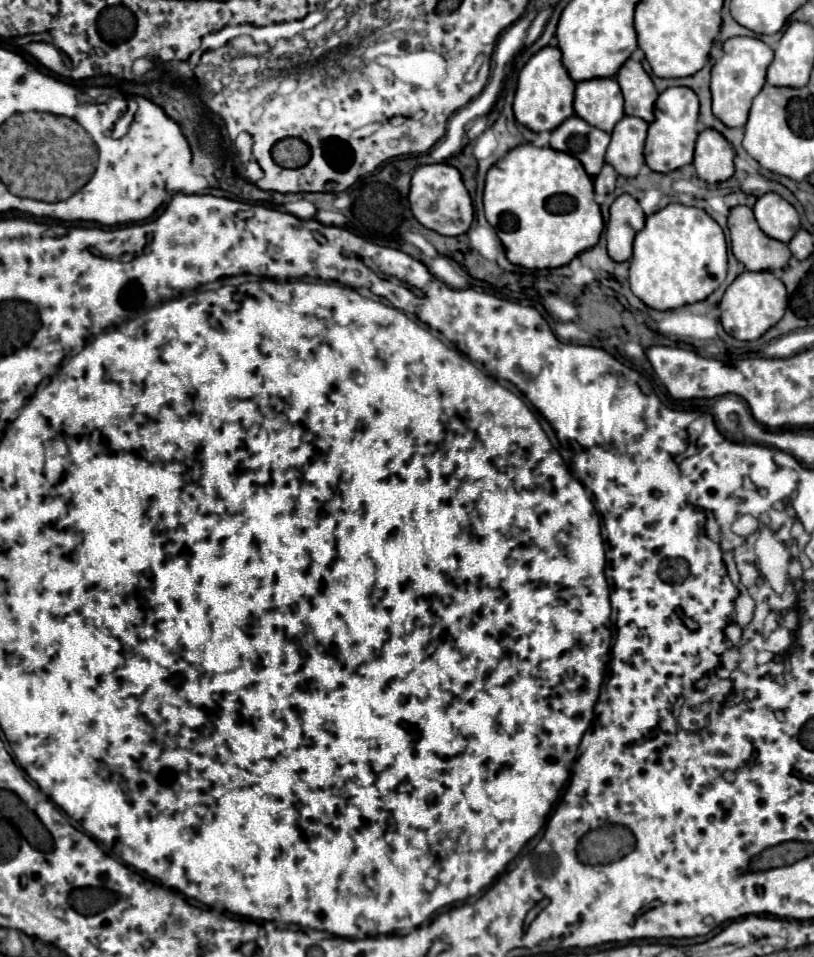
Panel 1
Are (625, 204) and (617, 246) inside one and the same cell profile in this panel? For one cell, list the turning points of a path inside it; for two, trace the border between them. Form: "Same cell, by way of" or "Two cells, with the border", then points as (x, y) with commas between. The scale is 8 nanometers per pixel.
Same cell, by way of (614, 225)

